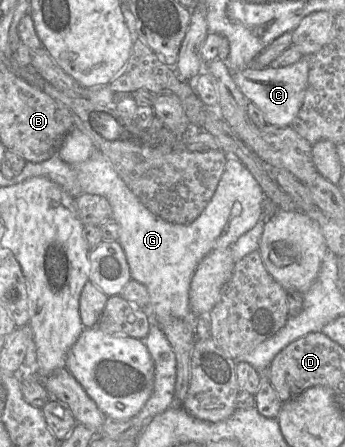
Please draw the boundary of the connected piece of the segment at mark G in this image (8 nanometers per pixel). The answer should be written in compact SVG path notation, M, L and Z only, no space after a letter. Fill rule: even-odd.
M96 150L86 161L75 166L81 193L99 195L107 199L112 209L112 219L119 225L117 241L122 246L131 273L131 279L142 283L150 297L150 312L154 317L177 317L189 321L196 329L197 317L189 303L189 290L192 277L202 259L211 252L231 247L240 236L252 229L262 215L263 192L238 158L229 158L217 188L206 208L199 217L188 225L172 224L151 213L129 189L114 170L109 159Z

